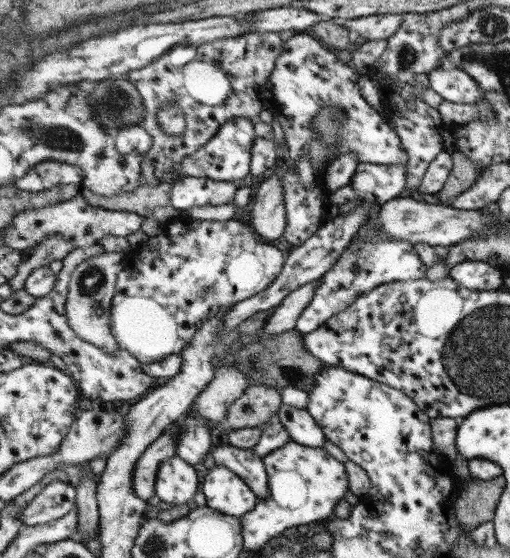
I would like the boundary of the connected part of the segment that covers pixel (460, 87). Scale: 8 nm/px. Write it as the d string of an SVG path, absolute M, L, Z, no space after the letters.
M439 67L428 73L428 86L444 101L472 105L482 99L482 90L463 70Z

